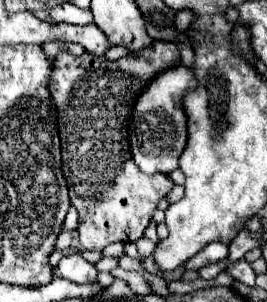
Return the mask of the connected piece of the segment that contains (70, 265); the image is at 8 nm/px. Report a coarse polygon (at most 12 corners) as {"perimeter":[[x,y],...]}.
{"perimeter":[[81,254],[63,256],[57,272],[71,282],[95,282],[97,268]]}

